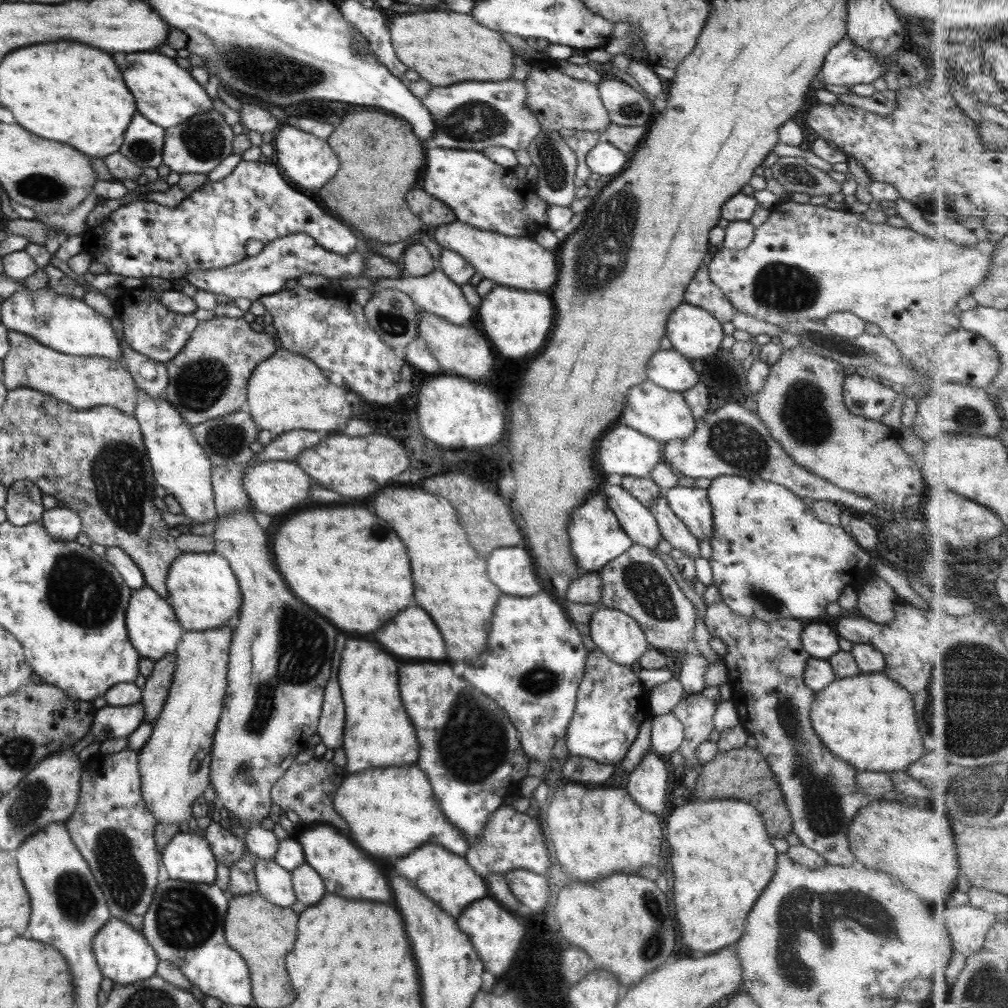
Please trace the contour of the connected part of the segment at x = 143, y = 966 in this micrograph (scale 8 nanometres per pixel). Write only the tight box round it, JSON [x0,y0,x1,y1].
[91,917,161,984]

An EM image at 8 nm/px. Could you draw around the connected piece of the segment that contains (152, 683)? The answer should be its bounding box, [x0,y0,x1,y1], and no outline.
[140,653,176,722]

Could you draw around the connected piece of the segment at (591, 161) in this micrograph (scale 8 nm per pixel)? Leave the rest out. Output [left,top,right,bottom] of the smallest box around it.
[584,134,629,176]

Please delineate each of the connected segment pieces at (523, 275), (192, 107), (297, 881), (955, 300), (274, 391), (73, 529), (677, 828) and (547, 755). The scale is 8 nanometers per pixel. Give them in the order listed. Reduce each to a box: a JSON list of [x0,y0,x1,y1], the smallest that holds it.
[[428,220,558,294],[113,52,212,129],[290,863,326,907],[707,200,992,376],[244,347,351,436],[39,507,81,541],[665,799,776,953],[462,592,588,762]]

